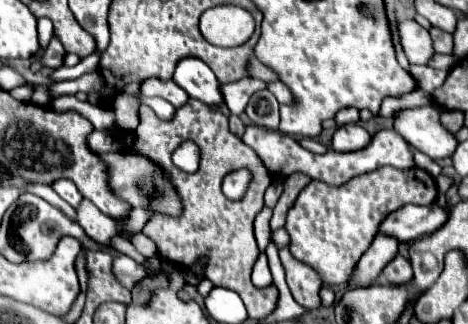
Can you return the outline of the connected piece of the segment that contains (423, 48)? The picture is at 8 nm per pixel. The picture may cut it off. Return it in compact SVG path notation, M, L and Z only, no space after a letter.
M399 19L397 29L399 29L399 39L409 63L425 65L435 53L431 47L431 37L427 29L423 29L413 19Z

